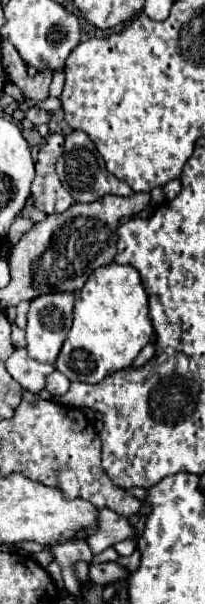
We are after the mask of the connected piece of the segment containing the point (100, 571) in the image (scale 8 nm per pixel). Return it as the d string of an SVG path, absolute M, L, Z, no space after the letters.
M97 563L89 567L89 579L97 585L109 585L121 579L127 579L129 571L119 563Z

